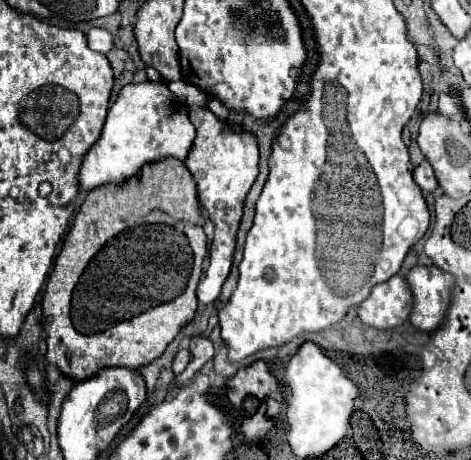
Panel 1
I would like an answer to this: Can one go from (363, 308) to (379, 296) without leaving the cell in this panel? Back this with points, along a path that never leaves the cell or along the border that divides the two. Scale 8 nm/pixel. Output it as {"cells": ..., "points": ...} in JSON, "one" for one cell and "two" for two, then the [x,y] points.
{"cells":"one","points":[[373,303]]}

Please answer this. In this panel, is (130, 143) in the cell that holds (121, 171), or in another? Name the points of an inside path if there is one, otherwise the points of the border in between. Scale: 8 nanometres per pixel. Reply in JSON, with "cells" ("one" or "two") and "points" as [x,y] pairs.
{"cells":"one","points":[[120,155]]}

